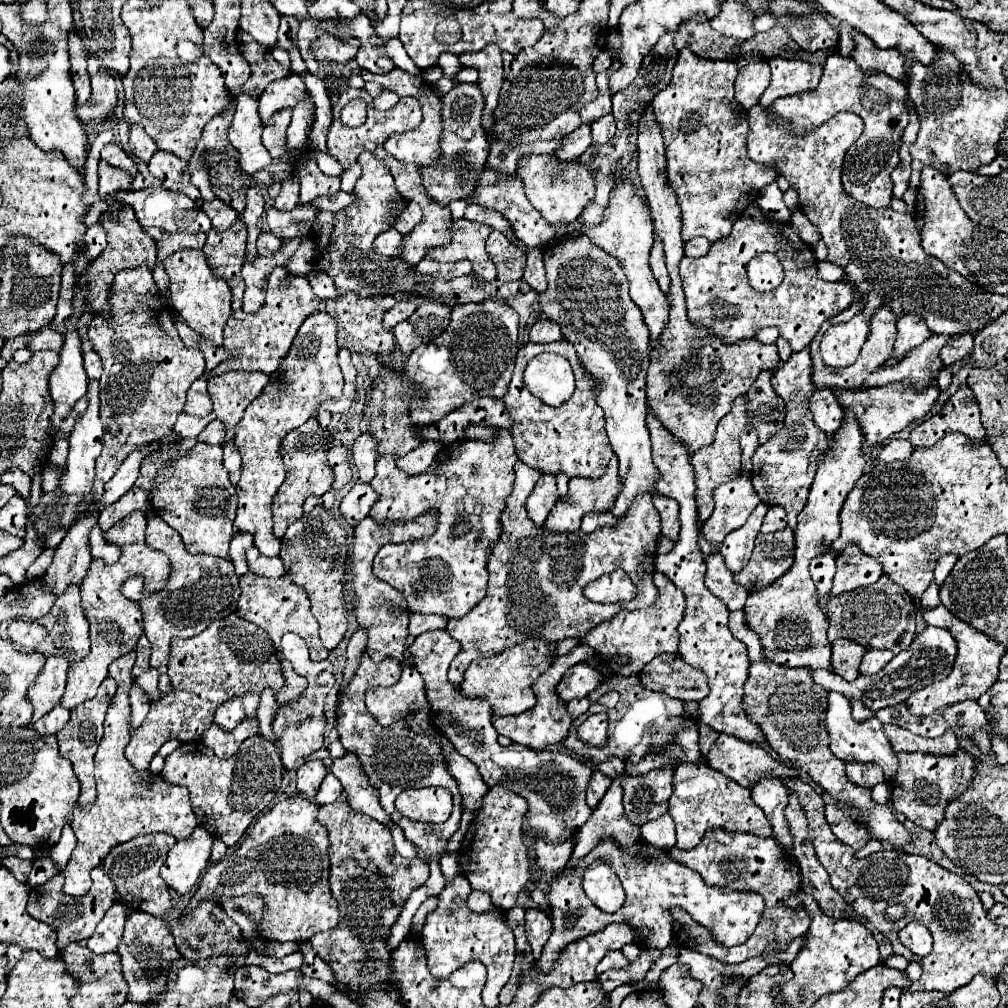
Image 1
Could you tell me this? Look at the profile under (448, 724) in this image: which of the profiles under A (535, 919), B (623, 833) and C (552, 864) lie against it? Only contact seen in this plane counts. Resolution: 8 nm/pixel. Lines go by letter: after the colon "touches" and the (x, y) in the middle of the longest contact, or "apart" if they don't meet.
A: apart
B: touches (583, 823)
C: touches (553, 843)

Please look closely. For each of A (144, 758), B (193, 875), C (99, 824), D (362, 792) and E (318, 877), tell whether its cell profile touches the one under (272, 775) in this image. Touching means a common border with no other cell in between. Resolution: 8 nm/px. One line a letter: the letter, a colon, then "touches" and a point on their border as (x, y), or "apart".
A: touches (191, 741)
B: touches (207, 830)
C: touches (189, 796)
D: apart
E: touches (249, 826)

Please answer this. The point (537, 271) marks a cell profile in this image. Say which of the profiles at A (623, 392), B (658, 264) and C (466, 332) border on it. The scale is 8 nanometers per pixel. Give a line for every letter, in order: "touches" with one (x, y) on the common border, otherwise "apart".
A: touches (545, 271)
B: apart
C: apart

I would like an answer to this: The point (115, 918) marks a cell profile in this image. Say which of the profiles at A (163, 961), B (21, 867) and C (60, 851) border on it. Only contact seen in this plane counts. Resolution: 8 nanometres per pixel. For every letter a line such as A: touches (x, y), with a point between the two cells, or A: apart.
A: touches (122, 934)
B: apart
C: apart

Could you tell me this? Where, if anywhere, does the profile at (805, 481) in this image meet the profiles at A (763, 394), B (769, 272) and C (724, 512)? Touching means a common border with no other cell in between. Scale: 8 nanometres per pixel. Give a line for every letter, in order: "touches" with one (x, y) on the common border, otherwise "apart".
A: touches (784, 407)
B: apart
C: touches (754, 488)

